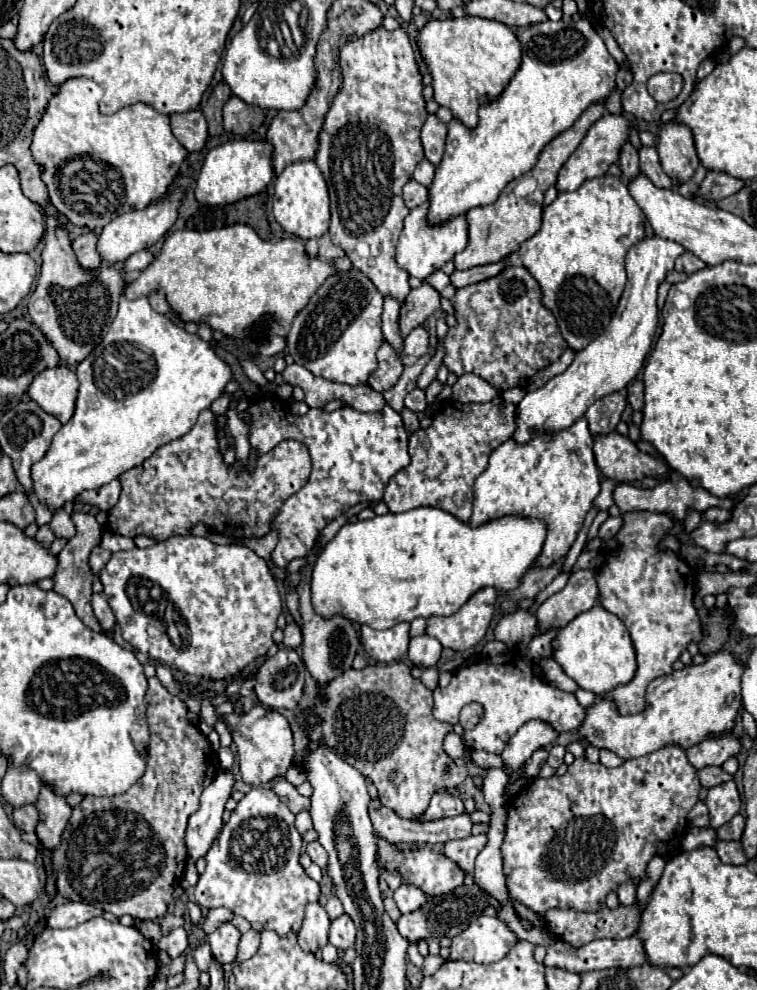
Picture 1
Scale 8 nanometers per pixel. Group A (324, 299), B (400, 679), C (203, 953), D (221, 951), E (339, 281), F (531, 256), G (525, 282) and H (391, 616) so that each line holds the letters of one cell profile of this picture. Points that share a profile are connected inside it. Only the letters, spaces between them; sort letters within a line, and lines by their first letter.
A E
B
C
D
F
G
H

